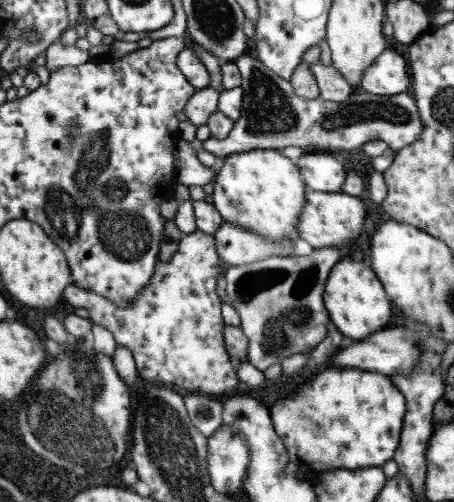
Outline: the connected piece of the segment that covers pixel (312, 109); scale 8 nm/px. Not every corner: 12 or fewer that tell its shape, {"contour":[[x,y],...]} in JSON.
{"contour":[[254,51],[244,112],[216,157],[254,149],[394,152],[422,133],[410,93],[308,100]]}

